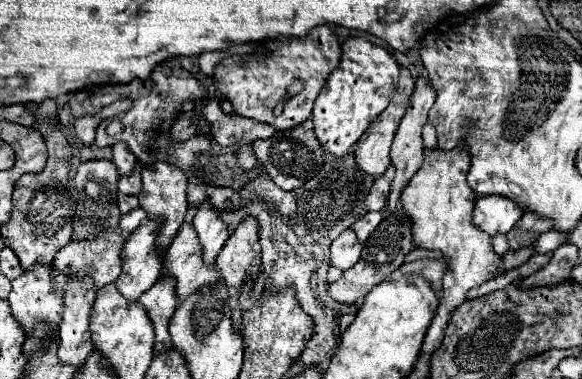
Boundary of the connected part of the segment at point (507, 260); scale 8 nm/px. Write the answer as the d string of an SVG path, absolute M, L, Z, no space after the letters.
M530 246L530 248L516 250L516 252L504 252L504 254L500 256L500 262L502 262L502 266L504 266L502 272L512 270L512 268L518 268L518 266L524 264L532 254L534 254L534 252L532 252L532 246Z

